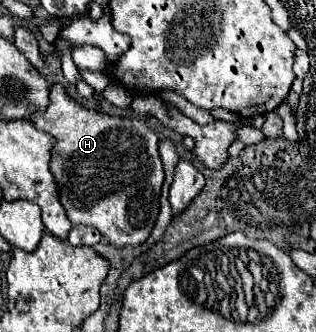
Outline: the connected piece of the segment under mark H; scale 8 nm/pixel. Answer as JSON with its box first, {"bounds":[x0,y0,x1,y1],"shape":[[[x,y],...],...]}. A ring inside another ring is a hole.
{"bounds":[31,84,163,246],"shape":[[[53,84],[51,102],[45,112],[35,112],[31,122],[57,138],[51,158],[51,172],[59,184],[61,204],[67,210],[67,216],[73,224],[95,226],[111,246],[137,246],[147,240],[151,234],[157,214],[159,214],[159,196],[163,186],[163,162],[159,158],[159,138],[147,126],[145,120],[127,118],[127,116],[109,116],[97,110],[89,110],[75,102],[65,86]]]}

